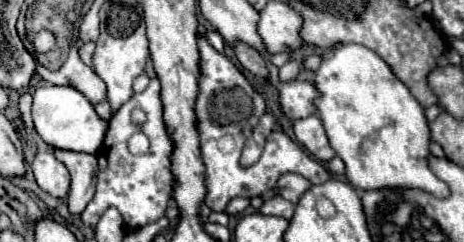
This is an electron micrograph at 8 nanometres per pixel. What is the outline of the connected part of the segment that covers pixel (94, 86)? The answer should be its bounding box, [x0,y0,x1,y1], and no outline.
[37,45,105,105]

